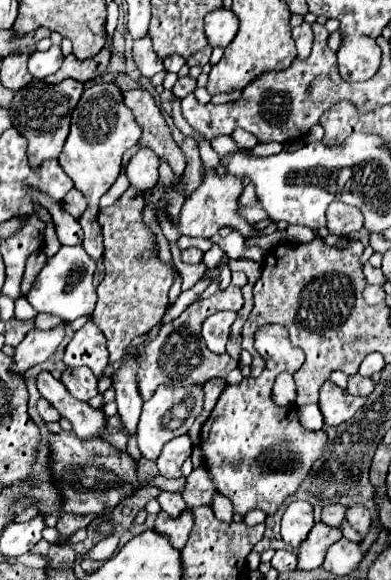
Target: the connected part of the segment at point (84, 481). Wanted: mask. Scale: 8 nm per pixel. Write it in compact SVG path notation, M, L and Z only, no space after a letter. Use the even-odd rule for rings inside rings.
M58 432L56 436L50 436L52 442L52 470L54 478L62 488L64 494L64 512L74 512L74 514L104 514L104 510L112 510L118 506L128 494L136 492L142 482L138 480L138 462L130 458L128 452L120 452L114 446L108 446L108 442L102 440L82 440L72 432Z

